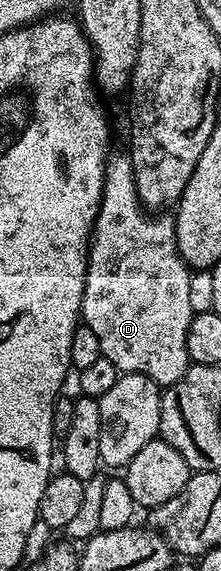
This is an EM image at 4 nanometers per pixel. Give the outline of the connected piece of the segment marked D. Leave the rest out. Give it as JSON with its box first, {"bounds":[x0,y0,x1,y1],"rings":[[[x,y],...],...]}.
{"bounds":[81,155,192,386],"rings":[[[112,155],[107,161],[107,169],[103,175],[103,197],[99,203],[99,213],[95,219],[95,227],[91,230],[91,241],[87,253],[87,273],[85,274],[85,290],[83,291],[83,311],[81,313],[82,323],[93,330],[98,344],[101,345],[101,356],[109,358],[113,366],[117,366],[120,374],[125,372],[140,372],[145,374],[154,384],[166,386],[176,384],[187,372],[189,367],[189,357],[187,355],[187,335],[191,325],[192,311],[189,306],[189,278],[192,269],[187,267],[187,263],[179,256],[177,242],[175,241],[175,217],[171,214],[152,214],[148,209],[139,203],[137,186],[133,178],[133,166],[130,155]]]}

